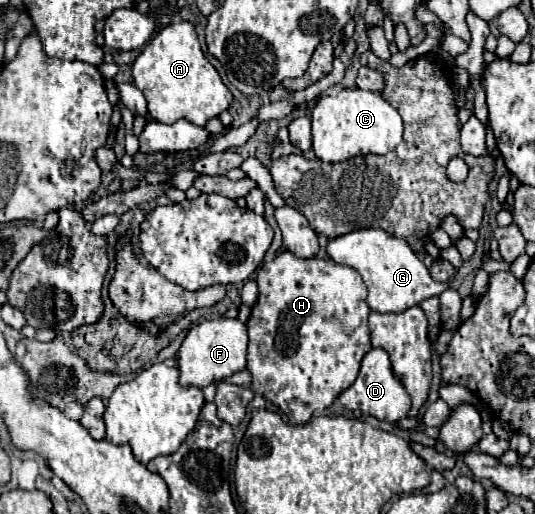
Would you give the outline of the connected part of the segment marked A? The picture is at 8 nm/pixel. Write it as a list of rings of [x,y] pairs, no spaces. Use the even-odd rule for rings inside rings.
[[[175,20],[163,26],[133,62],[133,80],[147,98],[151,118],[161,124],[175,124],[177,120],[187,118],[197,126],[205,126],[209,118],[219,116],[233,102],[229,88],[203,56],[197,32],[191,22]]]

